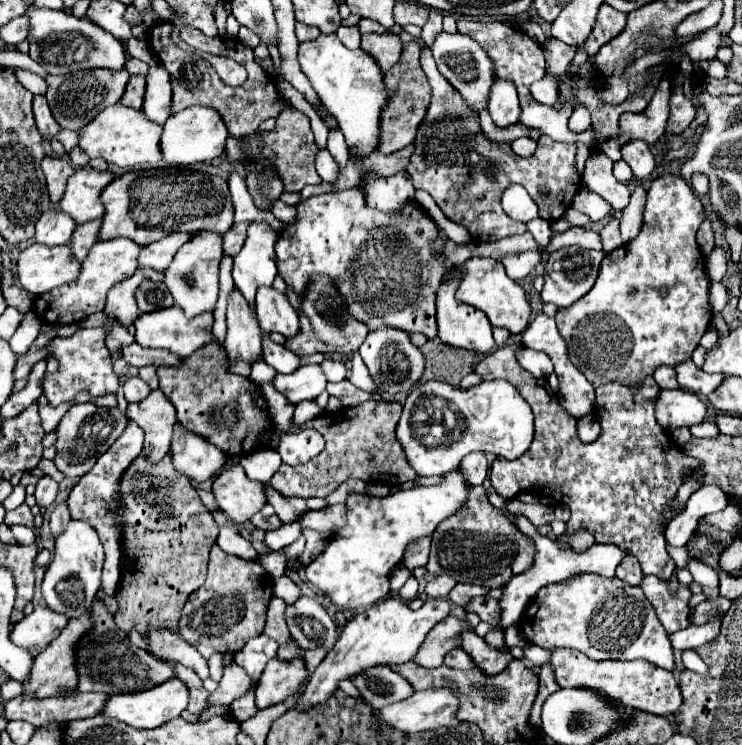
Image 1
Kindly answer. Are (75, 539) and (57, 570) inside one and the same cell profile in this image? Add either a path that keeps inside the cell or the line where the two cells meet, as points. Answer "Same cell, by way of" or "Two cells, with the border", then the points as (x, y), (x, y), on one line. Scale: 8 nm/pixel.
Same cell, by way of (74, 559)

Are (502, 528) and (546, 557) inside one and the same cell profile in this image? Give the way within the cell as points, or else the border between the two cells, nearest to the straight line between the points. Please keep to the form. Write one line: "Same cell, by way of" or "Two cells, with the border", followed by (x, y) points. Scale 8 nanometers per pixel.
Two cells, with the border (510, 581), (512, 577), (517, 577), (524, 573), (524, 571), (532, 568), (537, 553), (536, 544), (533, 542), (533, 539), (524, 535), (516, 526)

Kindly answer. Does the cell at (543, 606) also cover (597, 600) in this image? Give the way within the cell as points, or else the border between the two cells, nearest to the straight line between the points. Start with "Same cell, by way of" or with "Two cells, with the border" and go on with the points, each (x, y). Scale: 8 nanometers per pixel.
Same cell, by way of (569, 595)

